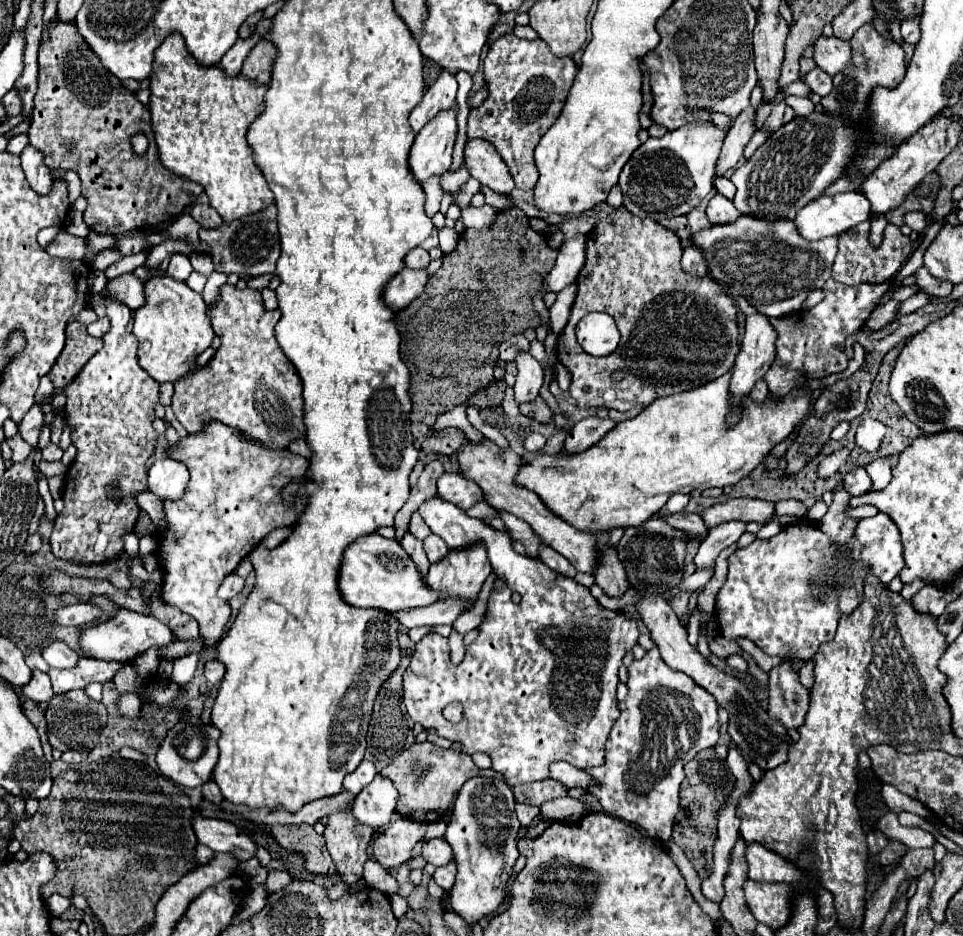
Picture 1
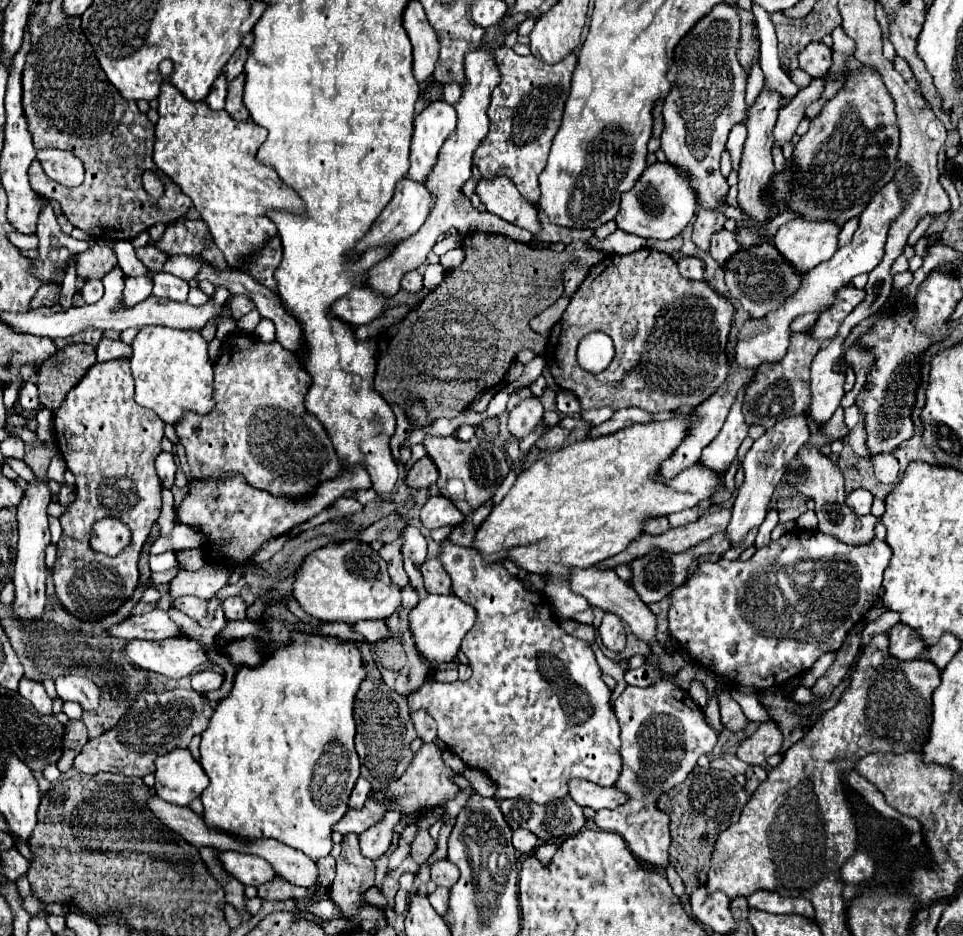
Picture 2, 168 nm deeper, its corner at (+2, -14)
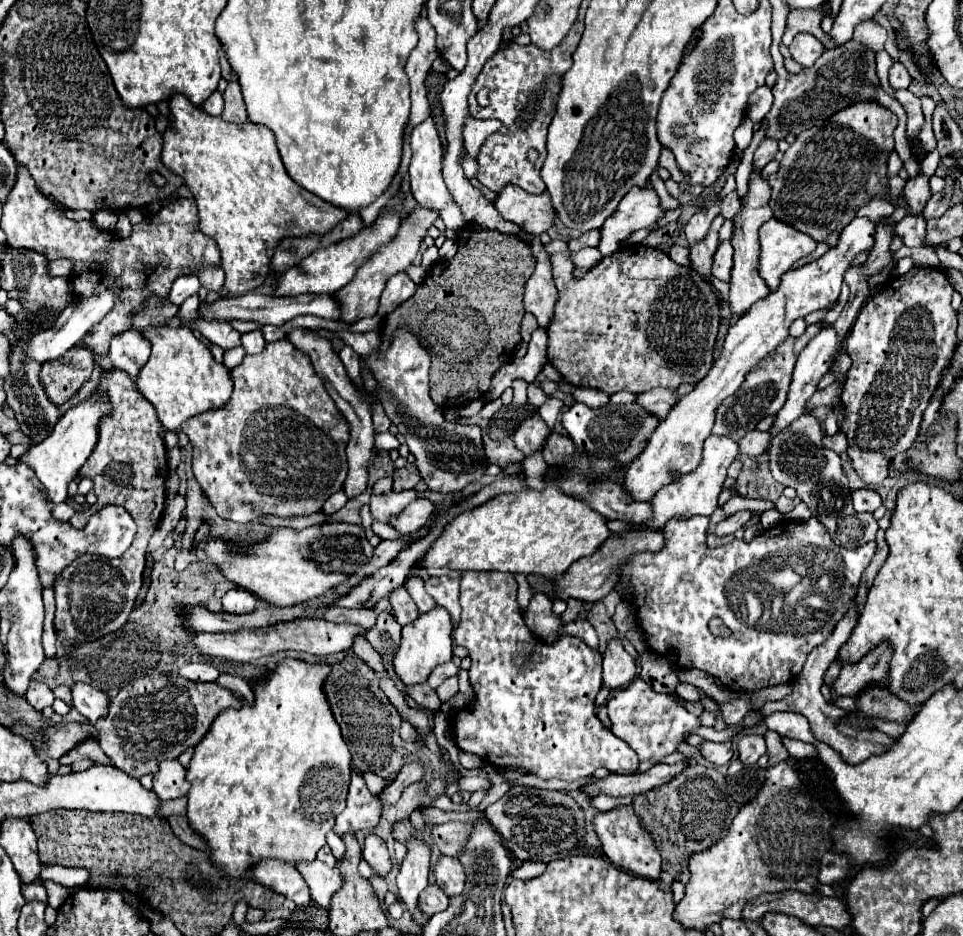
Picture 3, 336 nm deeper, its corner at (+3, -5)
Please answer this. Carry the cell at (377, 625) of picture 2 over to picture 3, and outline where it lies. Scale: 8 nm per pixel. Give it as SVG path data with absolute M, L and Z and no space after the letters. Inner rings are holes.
M332 609L324 615L324 619L334 623L358 623L360 627L374 627L376 611L374 609Z

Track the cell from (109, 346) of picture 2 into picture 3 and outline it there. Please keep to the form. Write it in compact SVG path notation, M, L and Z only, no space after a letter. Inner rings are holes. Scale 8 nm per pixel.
M130 329L122 335L116 335L114 341L110 341L106 357L112 361L112 365L126 371L132 377L132 381L136 381L142 363L146 363L150 357L150 343L140 335L140 331Z

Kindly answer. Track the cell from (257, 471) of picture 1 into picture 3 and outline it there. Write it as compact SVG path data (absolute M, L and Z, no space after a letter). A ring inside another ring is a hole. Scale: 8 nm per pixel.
M378 433L374 449L372 449L372 455L370 455L370 463L374 461L376 451L390 451L390 449L398 449L398 447L400 447L400 441L392 433Z

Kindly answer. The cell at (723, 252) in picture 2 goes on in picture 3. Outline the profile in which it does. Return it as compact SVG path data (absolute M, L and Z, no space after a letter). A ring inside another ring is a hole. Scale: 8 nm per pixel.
M728 239L722 241L718 245L718 251L714 255L714 265L712 265L712 275L718 277L720 281L730 281L730 267L734 265L732 255L734 255L734 251L732 251L730 241Z

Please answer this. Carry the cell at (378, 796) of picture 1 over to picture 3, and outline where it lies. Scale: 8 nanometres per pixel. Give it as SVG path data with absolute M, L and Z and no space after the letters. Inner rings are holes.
M368 833L364 839L364 851L362 851L364 859L374 867L374 871L378 875L386 875L392 867L386 843L376 835L376 833Z

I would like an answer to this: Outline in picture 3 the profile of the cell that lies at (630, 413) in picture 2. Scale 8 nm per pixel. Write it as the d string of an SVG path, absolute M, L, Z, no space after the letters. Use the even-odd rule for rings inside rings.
M662 387L652 389L652 391L646 391L646 393L640 393L638 399L636 399L636 403L638 403L640 407L646 407L646 411L648 411L650 415L654 415L656 419L664 419L664 417L668 415L670 407L672 407L676 401L678 401L678 399L676 399L674 391L662 389Z

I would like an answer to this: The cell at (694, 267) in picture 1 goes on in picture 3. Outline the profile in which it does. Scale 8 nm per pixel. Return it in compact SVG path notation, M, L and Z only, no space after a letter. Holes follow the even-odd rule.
M674 245L672 249L670 249L670 259L674 261L674 263L678 263L678 265L690 265L690 257L688 257L688 249L686 247L680 247L680 245Z

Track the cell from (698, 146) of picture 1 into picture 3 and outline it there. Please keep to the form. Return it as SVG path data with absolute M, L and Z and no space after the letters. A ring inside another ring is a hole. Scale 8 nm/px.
M632 187L620 201L614 215L610 215L602 225L602 239L598 245L600 253L604 257L612 255L614 251L618 251L620 241L624 241L638 229L656 227L666 213L668 211L662 207L654 187Z

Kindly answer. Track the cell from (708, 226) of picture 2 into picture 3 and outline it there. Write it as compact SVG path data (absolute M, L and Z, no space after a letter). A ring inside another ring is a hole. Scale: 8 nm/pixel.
M718 215L718 217L712 221L712 225L710 225L710 229L708 229L708 233L706 233L706 239L702 239L702 243L694 243L694 245L690 247L692 267L694 267L702 277L706 277L706 279L708 279L708 275L710 275L712 257L714 257L716 247L718 247L718 243L720 243L720 241L718 241L718 231L720 231L720 227L722 227L722 221L724 221L724 217Z

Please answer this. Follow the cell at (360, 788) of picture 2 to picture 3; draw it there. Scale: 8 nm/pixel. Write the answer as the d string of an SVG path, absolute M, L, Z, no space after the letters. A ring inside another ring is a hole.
M354 771L346 809L336 817L333 831L338 835L344 835L348 831L356 831L356 833L368 831L376 827L380 813L382 813L382 801L368 791L364 777Z

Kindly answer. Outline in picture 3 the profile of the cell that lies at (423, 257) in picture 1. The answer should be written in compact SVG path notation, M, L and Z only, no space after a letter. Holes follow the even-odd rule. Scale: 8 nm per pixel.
M400 271L398 275L390 277L390 281L386 283L386 289L382 293L382 299L380 299L380 307L378 307L378 315L380 317L386 317L388 313L392 313L400 303L404 303L406 299L410 299L416 291L416 285L414 281L404 273Z

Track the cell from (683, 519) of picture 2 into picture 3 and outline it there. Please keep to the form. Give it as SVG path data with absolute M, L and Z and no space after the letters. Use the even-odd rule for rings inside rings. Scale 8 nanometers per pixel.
M700 515L666 523L664 549L660 553L634 555L628 567L620 573L616 591L622 591L626 583L632 585L638 619L650 649L670 657L676 665L702 669L720 679L730 691L756 691L792 681L802 671L808 653L832 635L836 623L854 603L862 573L876 553L876 541L870 541L858 549L844 549L830 539L826 527L816 517L810 517L808 521L782 521L776 527L762 531L752 543L734 539L722 547L708 549L708 526L709 523L704 523L704 517ZM784 569L796 573L796 583L786 589L784 605L768 603L782 595L780 571ZM712 617L720 617L724 625L732 629L732 635L714 635L708 629L708 621Z

